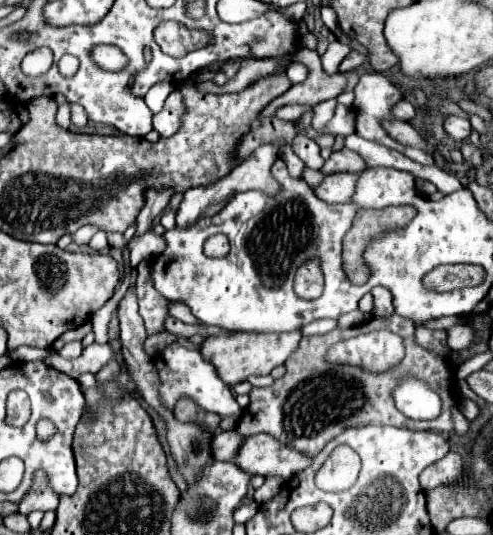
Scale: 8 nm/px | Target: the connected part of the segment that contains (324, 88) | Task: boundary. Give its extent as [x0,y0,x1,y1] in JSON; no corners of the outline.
[262,48,346,116]

